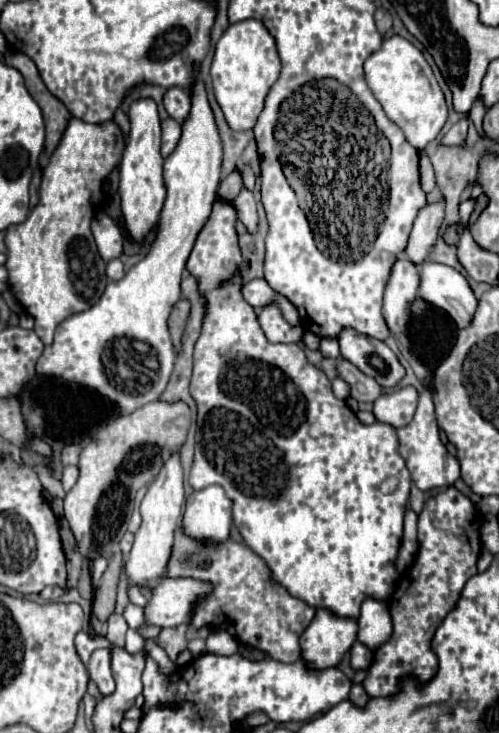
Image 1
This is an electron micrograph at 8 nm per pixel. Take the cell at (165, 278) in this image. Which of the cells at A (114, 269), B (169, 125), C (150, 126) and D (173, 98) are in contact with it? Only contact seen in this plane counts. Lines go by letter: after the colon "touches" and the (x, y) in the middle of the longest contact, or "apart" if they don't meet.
A: touches (120, 278)
B: touches (178, 142)
C: touches (166, 192)
D: touches (190, 108)

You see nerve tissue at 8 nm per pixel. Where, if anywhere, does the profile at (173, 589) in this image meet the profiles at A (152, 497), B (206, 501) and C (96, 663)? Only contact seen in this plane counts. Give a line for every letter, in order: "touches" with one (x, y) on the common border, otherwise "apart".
A: touches (155, 582)
B: apart
C: apart

